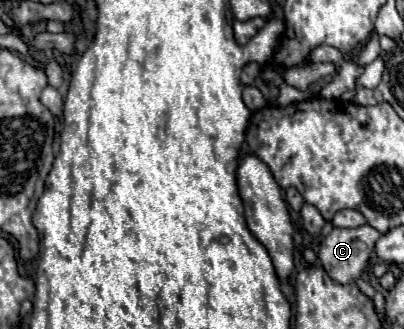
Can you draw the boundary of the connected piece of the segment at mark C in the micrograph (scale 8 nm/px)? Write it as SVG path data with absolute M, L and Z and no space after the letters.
M368 224L354 230L334 228L322 240L318 258L334 282L350 284L360 278L378 238L380 232Z

